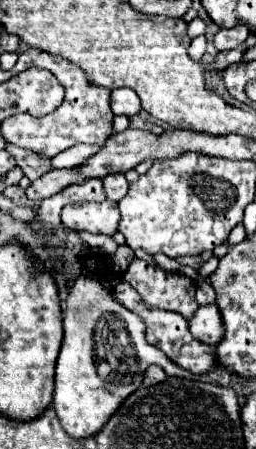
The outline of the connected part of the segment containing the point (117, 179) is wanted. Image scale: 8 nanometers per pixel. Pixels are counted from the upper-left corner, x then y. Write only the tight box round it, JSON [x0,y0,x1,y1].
[103,173,129,203]

